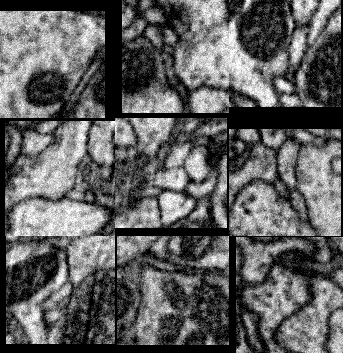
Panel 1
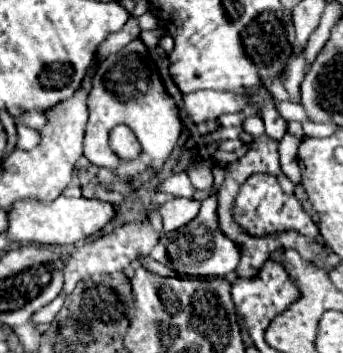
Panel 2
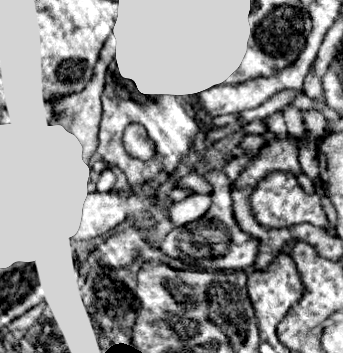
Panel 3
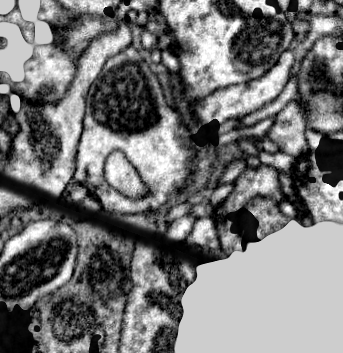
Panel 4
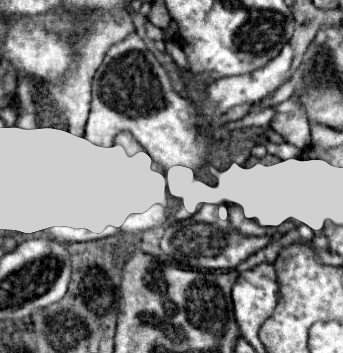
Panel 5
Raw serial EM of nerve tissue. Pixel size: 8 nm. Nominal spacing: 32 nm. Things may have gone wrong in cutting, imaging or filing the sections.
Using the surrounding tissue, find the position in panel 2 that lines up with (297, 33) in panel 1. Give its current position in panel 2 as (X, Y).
(300, 44)

